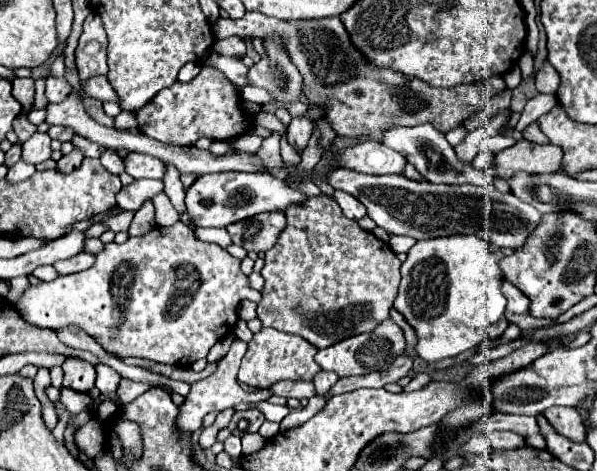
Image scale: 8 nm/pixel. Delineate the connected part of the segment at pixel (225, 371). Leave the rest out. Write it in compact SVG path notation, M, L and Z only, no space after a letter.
M241 339L233 341L229 353L221 359L217 371L215 371L211 377L193 383L189 395L185 397L183 405L179 407L179 415L177 415L177 421L175 421L175 427L177 427L179 433L195 433L195 431L199 431L203 417L205 417L207 413L211 413L211 411L223 411L223 409L235 407L235 405L239 405L239 403L257 403L257 401L265 401L267 397L271 397L271 391L269 391L269 389L261 389L259 393L247 393L247 391L239 385L239 381L237 381L239 359L245 355L245 351L247 351L247 345L245 345Z

